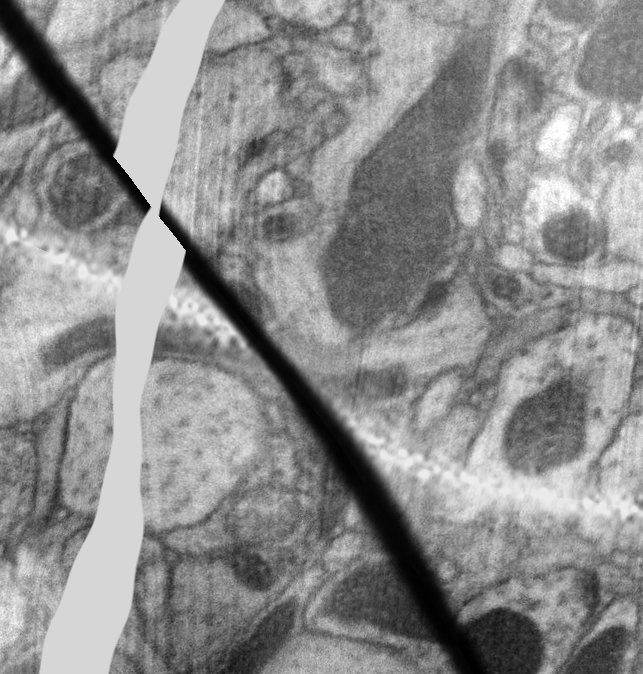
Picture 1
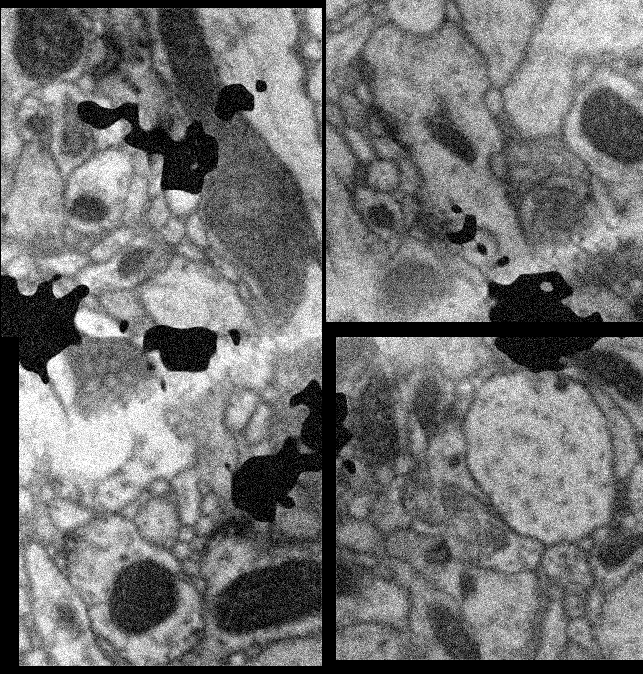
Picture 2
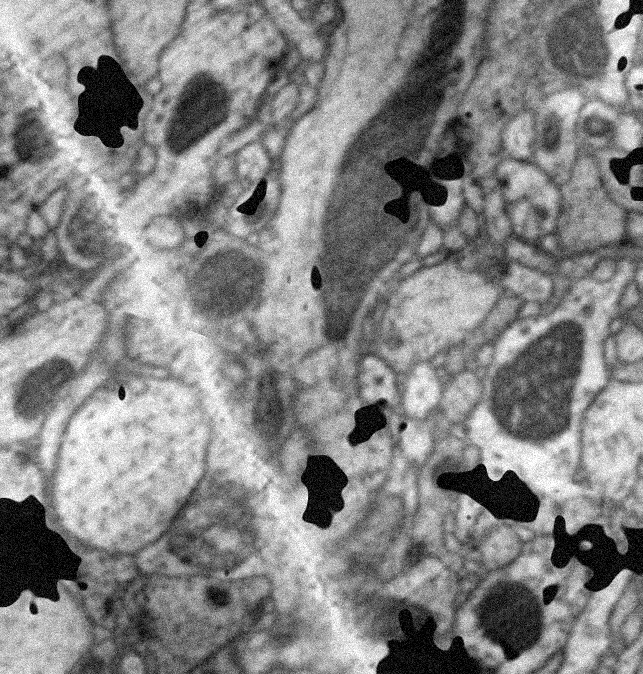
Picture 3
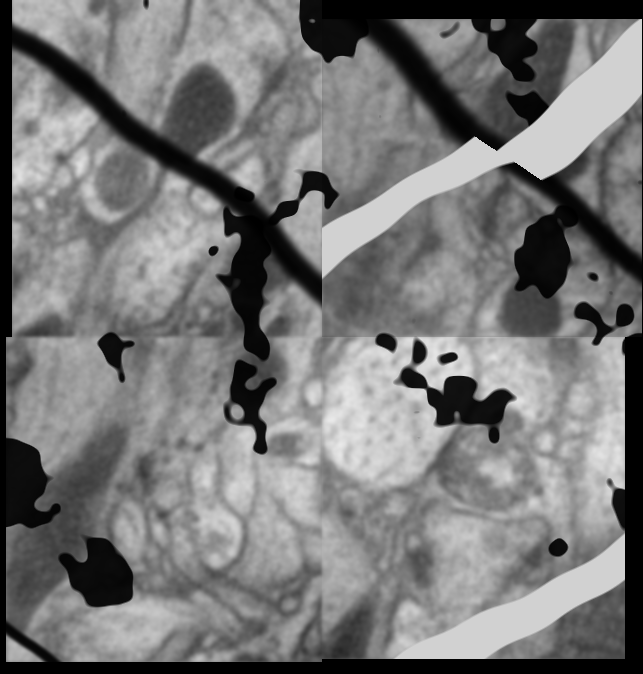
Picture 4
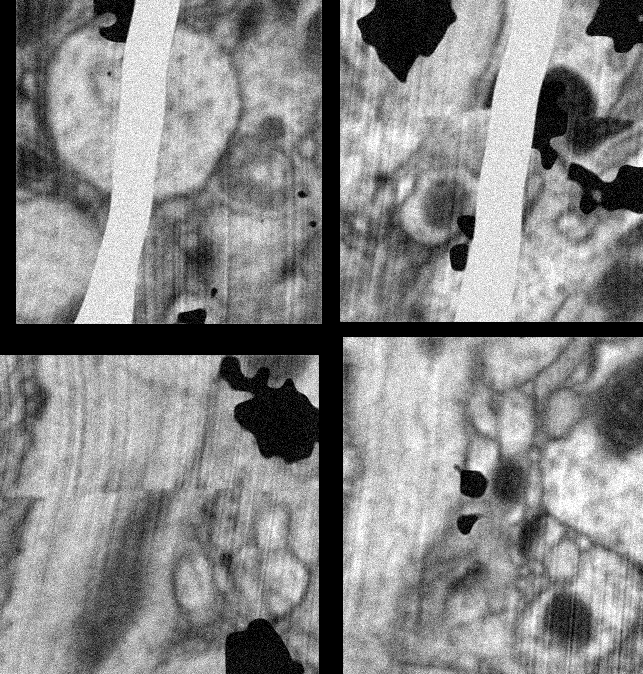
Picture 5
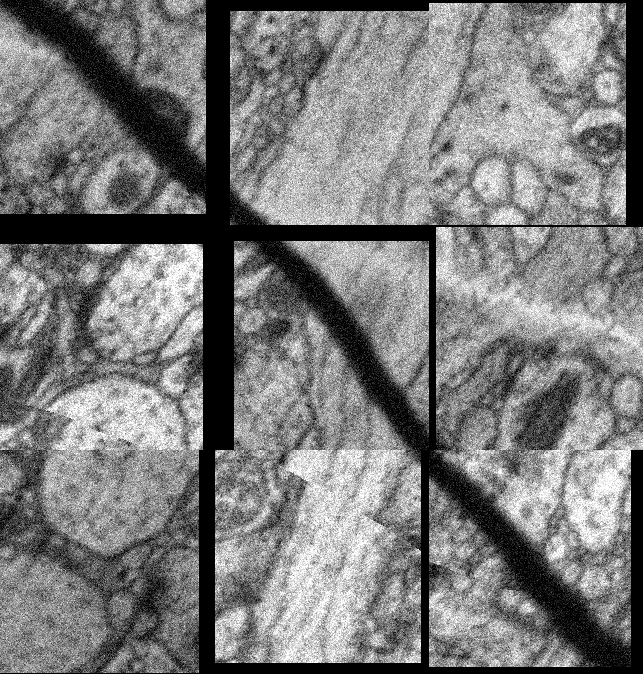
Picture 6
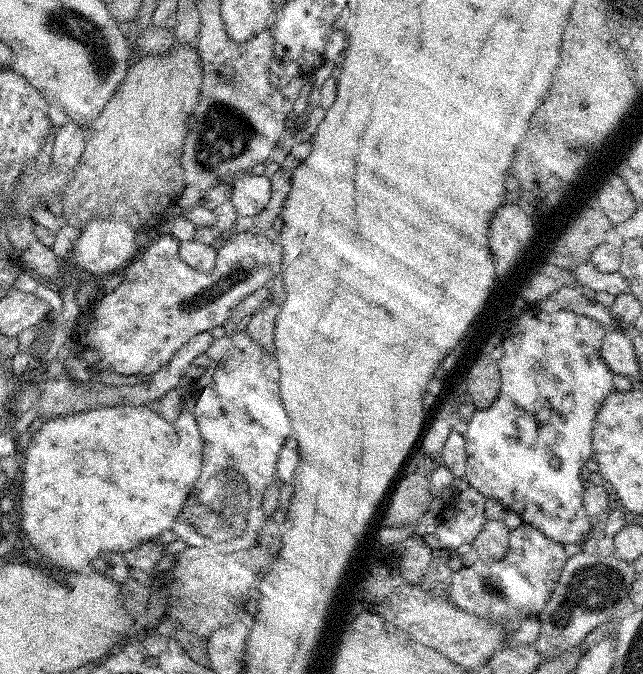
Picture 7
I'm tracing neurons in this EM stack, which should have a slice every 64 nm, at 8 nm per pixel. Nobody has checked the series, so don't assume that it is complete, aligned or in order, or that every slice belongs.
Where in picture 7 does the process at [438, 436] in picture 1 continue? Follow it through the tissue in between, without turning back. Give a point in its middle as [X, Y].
[485, 379]

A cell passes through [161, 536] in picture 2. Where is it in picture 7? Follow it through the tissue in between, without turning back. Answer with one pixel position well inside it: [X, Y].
[492, 546]

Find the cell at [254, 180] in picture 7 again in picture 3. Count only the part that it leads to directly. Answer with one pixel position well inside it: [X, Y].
[256, 162]

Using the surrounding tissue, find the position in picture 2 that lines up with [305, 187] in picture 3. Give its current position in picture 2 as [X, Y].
[339, 200]

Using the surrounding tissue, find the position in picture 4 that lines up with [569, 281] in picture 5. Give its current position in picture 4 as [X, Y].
[203, 257]

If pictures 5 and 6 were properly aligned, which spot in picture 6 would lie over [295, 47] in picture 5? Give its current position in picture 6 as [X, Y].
[284, 383]

